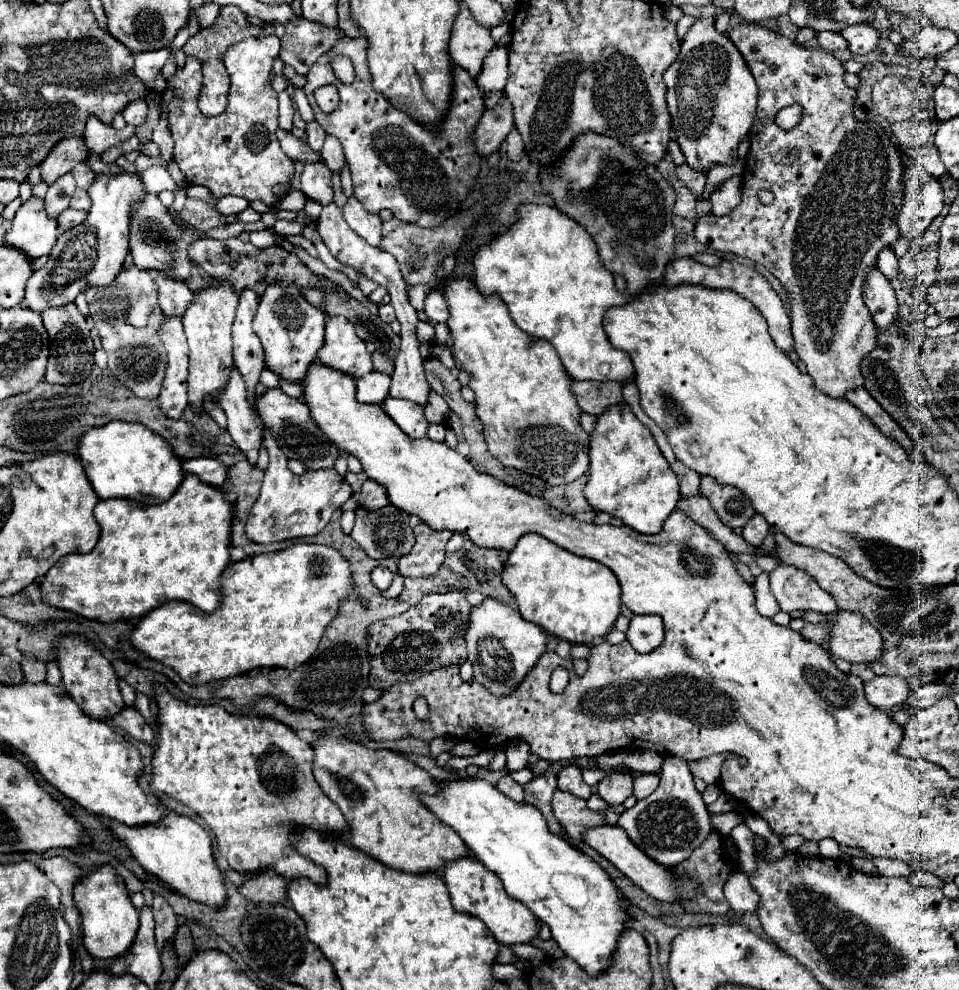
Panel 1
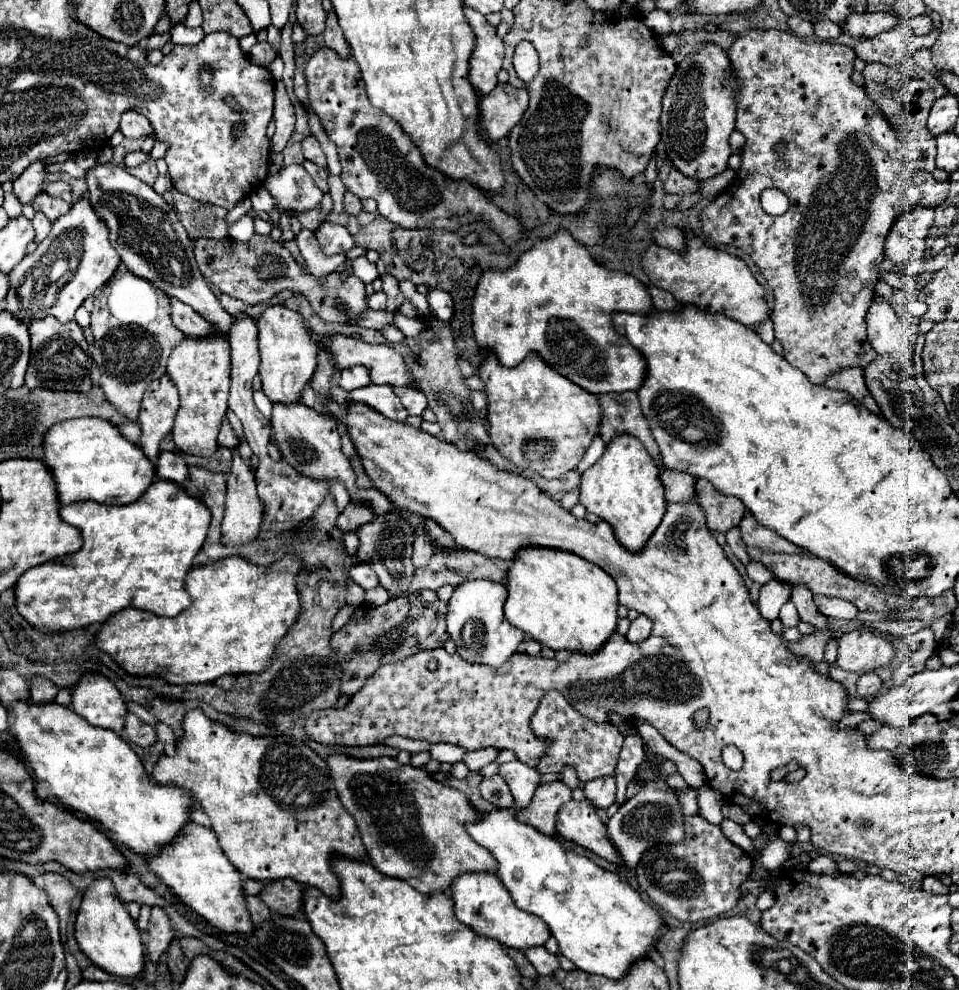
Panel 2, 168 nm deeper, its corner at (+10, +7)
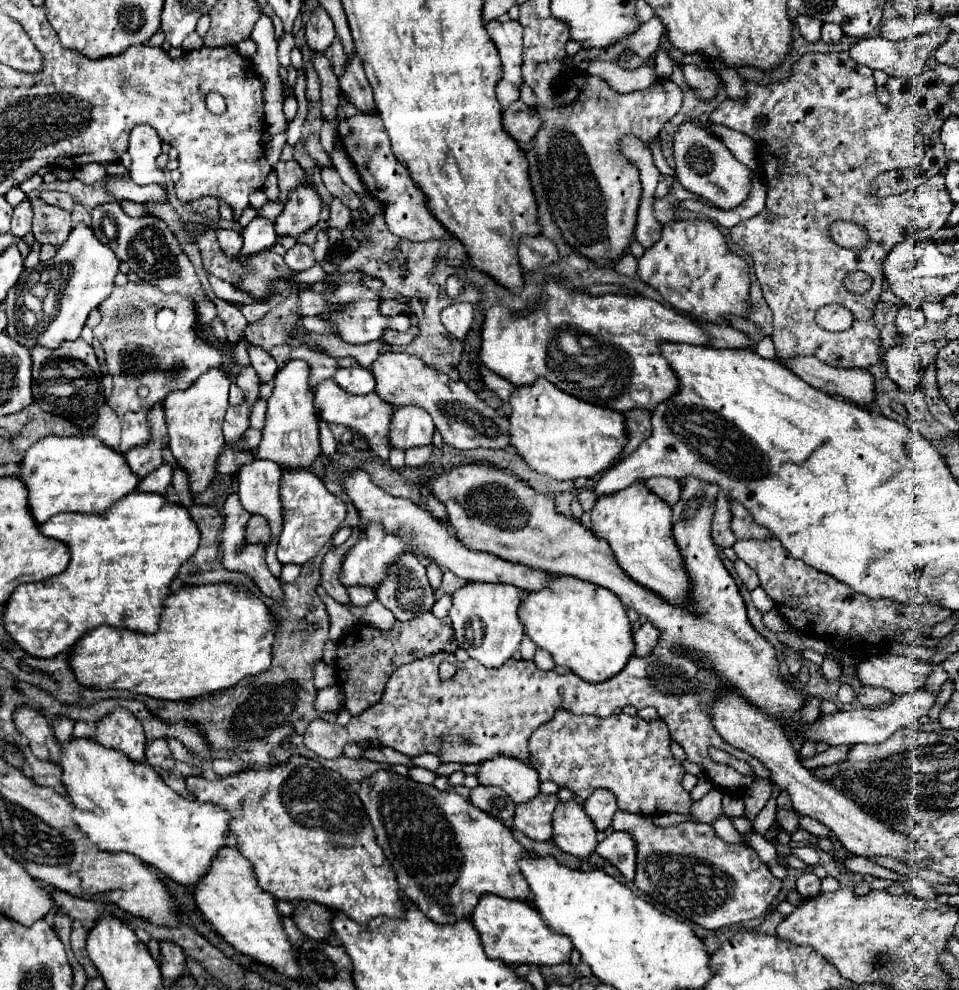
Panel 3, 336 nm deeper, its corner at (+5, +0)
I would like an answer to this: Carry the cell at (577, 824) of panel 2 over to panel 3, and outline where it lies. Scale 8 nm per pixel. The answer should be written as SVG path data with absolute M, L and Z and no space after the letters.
M560 802L554 810L552 826L552 840L562 852L568 852L578 858L586 858L594 852L598 844L596 826L578 802Z

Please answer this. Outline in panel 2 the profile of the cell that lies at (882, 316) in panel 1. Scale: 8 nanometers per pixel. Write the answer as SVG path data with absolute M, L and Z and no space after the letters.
M875 297L869 307L867 335L869 343L879 355L893 355L911 345L905 325L883 297Z

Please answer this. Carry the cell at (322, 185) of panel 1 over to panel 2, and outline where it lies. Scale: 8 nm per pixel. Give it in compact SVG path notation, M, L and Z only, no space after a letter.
M289 165L279 173L269 175L269 183L265 181L265 187L275 199L277 207L287 213L303 213L315 209L323 199L321 189L313 183L303 165Z

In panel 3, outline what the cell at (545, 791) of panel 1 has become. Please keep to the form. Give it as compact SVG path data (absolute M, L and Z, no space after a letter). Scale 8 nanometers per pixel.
M498 756L496 760L482 764L478 780L484 786L502 788L516 804L528 802L540 794L538 772L530 764L512 760L510 756Z

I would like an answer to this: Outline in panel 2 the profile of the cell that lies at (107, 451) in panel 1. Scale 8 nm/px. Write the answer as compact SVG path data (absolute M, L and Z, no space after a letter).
M99 417L61 421L43 437L43 463L57 483L57 501L61 505L77 501L95 501L105 505L133 503L155 479L153 463L143 451L127 441L119 429Z

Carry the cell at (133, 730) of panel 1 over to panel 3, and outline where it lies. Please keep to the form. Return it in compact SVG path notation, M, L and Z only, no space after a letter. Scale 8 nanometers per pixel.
M156 738L156 740L150 740L146 744L144 762L150 766L160 766L160 768L172 768L174 766L174 758L172 758L164 738Z

